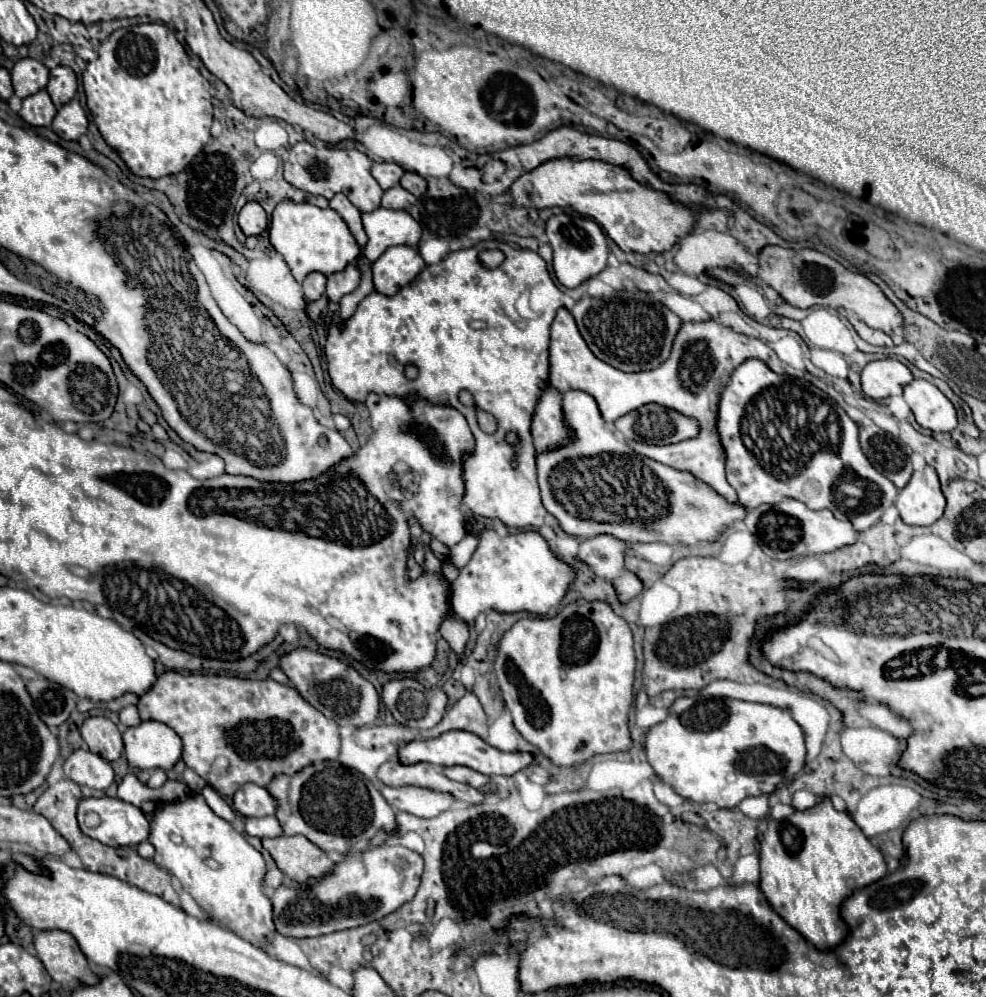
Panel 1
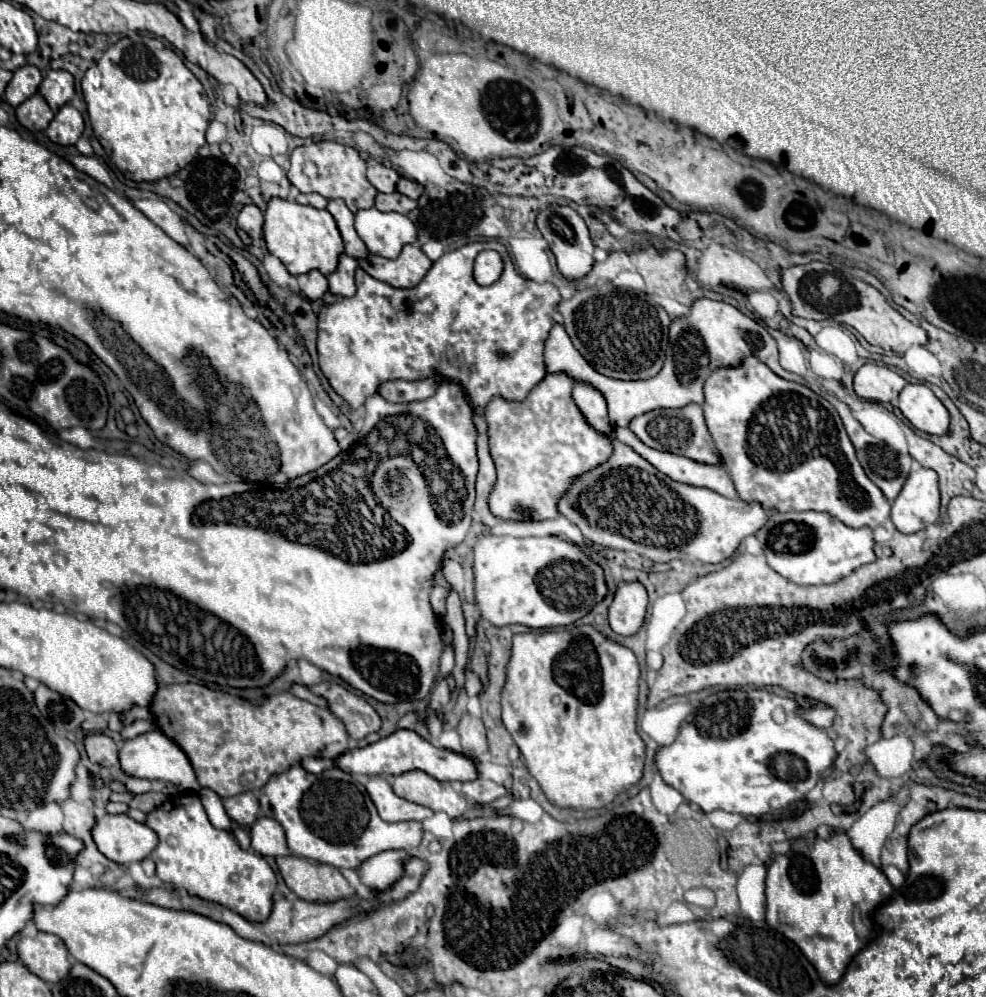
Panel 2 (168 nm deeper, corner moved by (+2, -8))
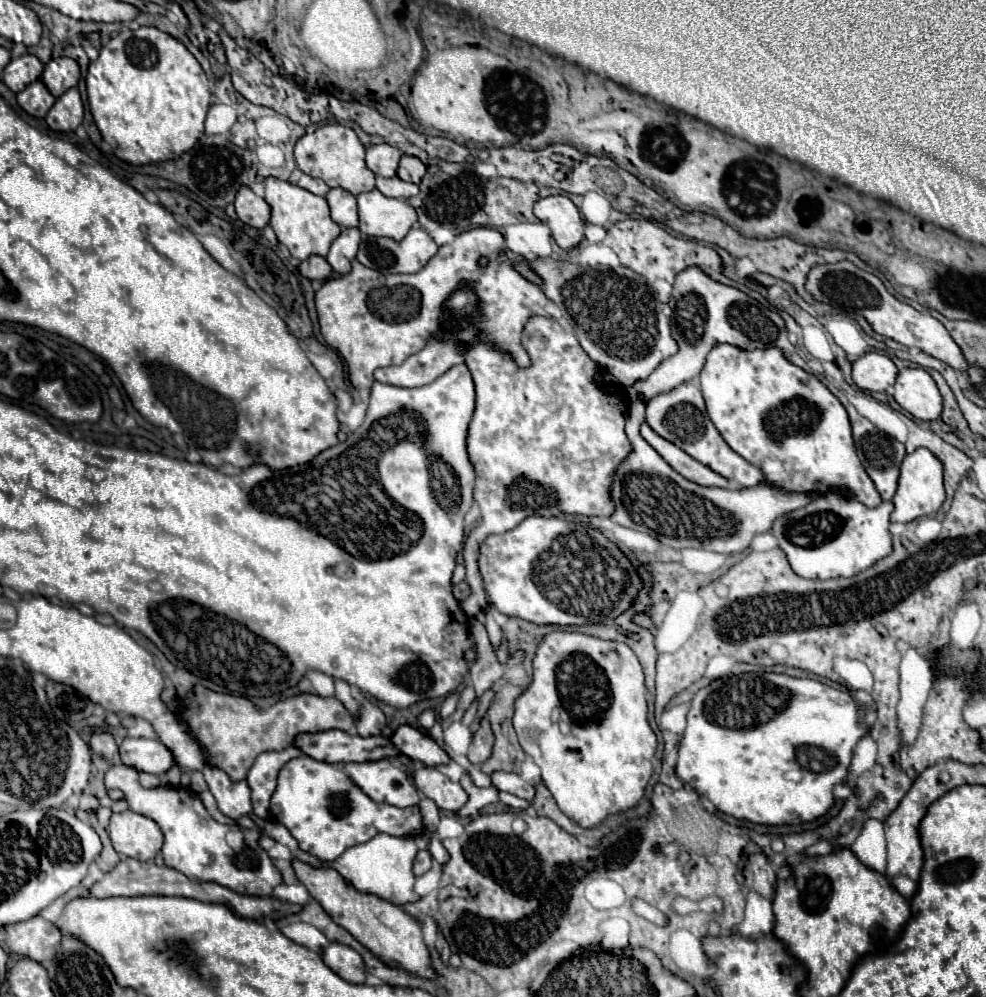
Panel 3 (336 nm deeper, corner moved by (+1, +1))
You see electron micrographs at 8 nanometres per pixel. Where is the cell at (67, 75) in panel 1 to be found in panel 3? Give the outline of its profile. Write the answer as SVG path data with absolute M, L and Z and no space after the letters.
M70 57L52 59L50 63L46 63L42 73L42 83L48 87L48 91L54 97L60 97L68 89L76 87L78 79L80 79L80 67Z

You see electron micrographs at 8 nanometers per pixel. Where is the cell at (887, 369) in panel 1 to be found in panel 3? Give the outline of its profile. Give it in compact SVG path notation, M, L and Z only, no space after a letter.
M870 351L852 363L852 379L862 391L888 391L894 387L898 369L888 355Z

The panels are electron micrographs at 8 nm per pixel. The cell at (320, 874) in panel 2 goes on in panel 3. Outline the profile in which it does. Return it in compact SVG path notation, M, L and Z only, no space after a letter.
M292 859L292 867L296 871L296 877L298 881L308 889L308 893L324 907L324 911L338 923L342 925L346 931L350 931L364 947L368 947L374 955L378 955L382 961L386 963L394 963L418 977L434 977L434 971L430 967L430 955L428 955L428 949L424 945L424 939L422 939L422 927L418 925L416 919L412 919L402 907L386 901L386 899L380 899L378 895L372 895L372 893L360 893L356 891L356 887L352 883L346 883L346 879L334 869L334 867L312 867L300 859Z

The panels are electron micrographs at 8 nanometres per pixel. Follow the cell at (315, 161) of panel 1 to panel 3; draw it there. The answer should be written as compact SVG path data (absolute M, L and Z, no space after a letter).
M328 123L318 127L312 133L306 133L298 139L294 147L294 159L302 173L322 179L328 187L342 187L352 195L360 195L374 189L374 173L366 167L366 147L360 143L358 135L350 127Z

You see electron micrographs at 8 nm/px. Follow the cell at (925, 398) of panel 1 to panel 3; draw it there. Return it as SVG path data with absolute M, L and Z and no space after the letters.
M904 369L894 385L894 399L902 409L922 421L936 421L942 415L942 395L924 369Z

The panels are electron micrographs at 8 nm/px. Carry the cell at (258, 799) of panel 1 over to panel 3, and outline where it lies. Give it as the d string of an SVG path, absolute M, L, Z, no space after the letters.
M204 767L202 773L210 787L210 793L214 795L214 799L224 815L228 815L230 819L238 819L242 815L252 813L250 787L246 781L232 783L226 777L226 773L216 767Z

